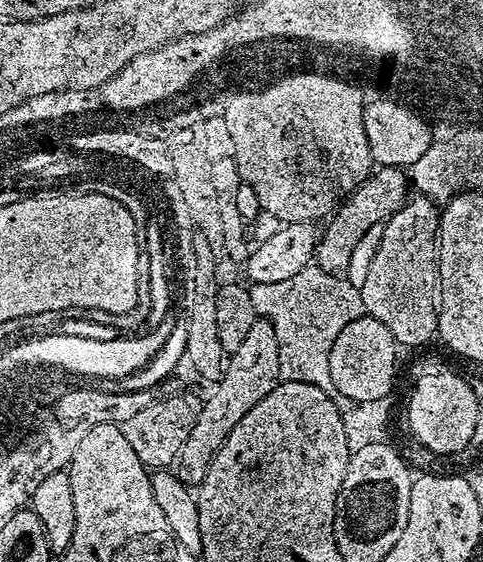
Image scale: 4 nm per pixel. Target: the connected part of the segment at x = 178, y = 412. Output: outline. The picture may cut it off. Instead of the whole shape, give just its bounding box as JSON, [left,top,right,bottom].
[122,391,202,469]

